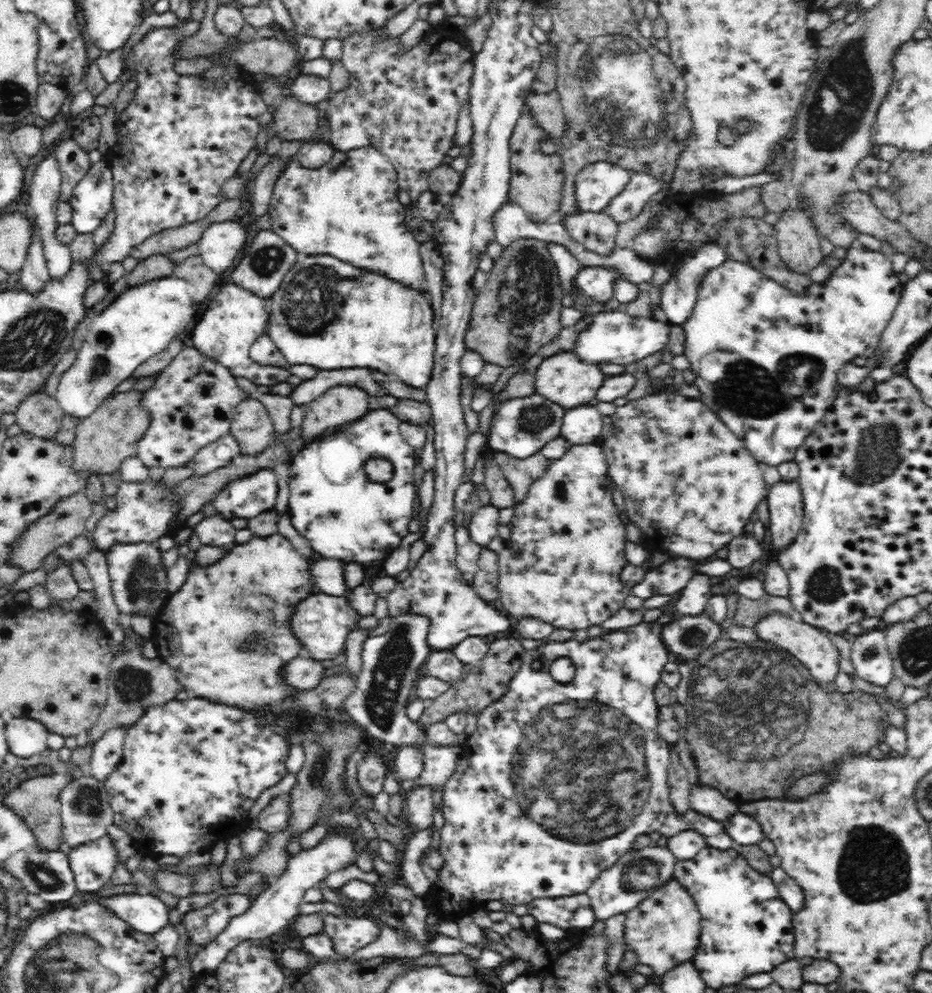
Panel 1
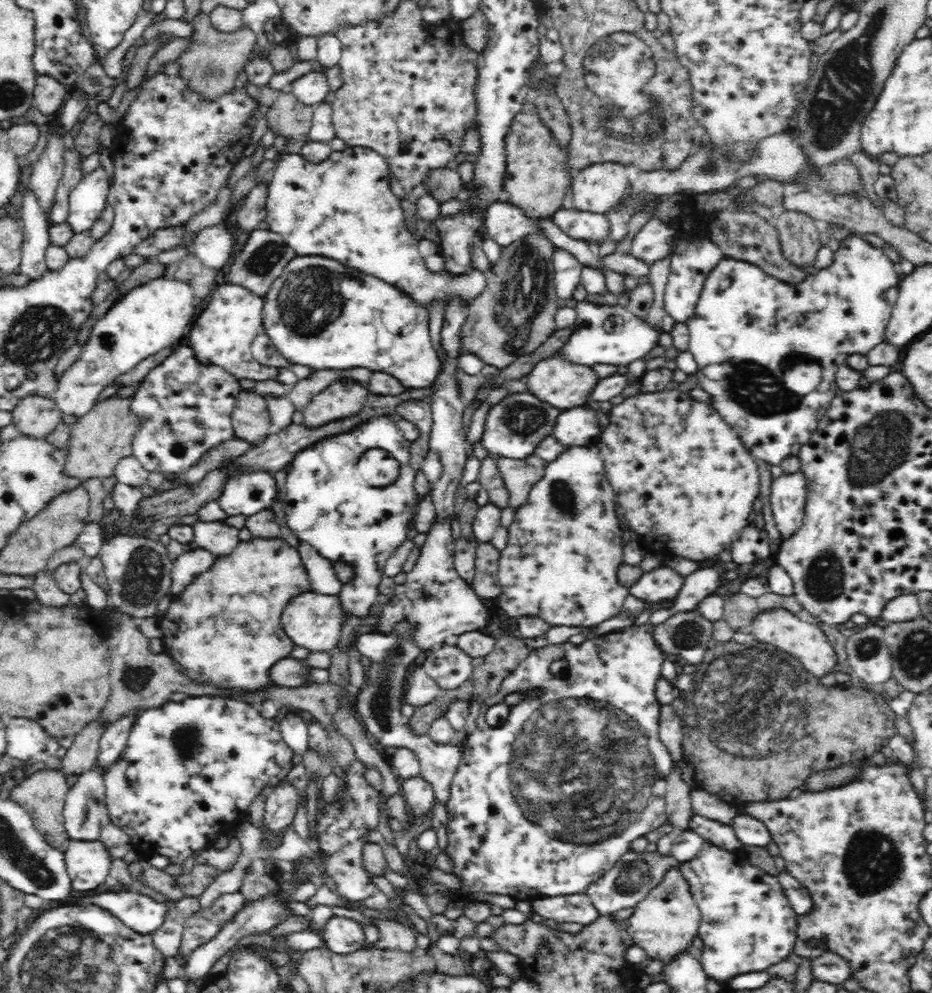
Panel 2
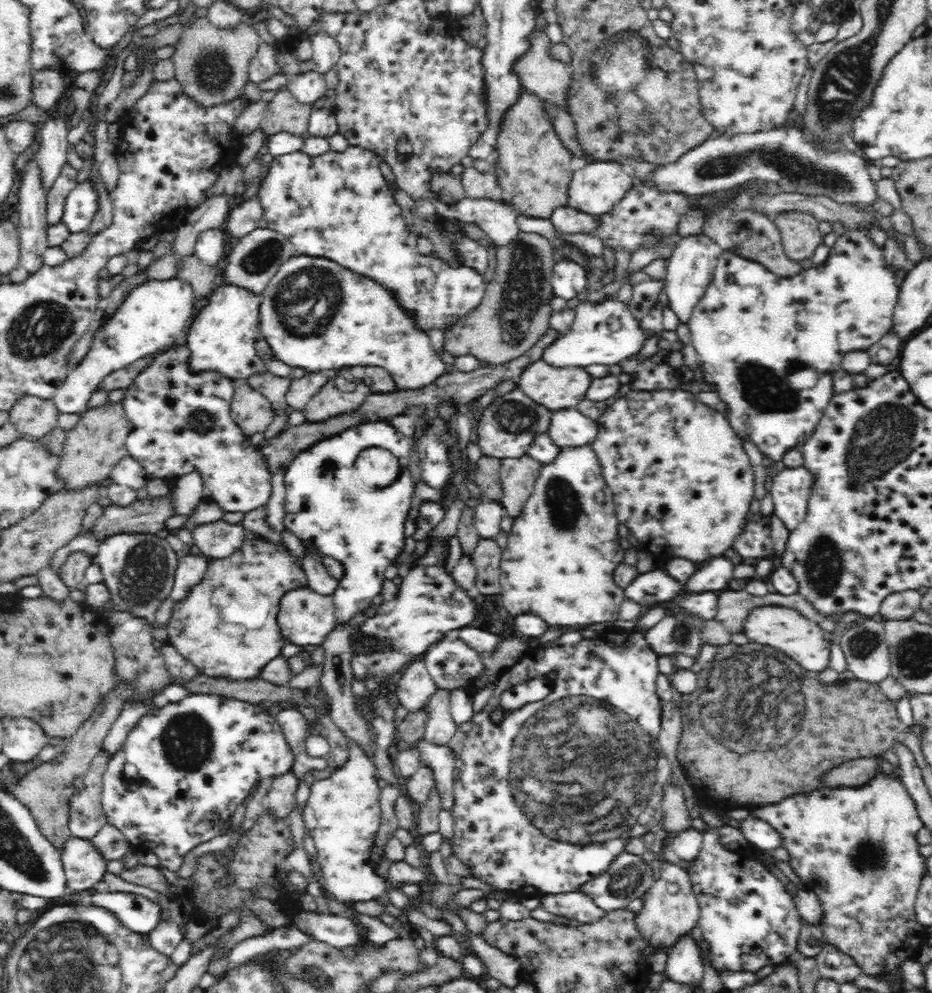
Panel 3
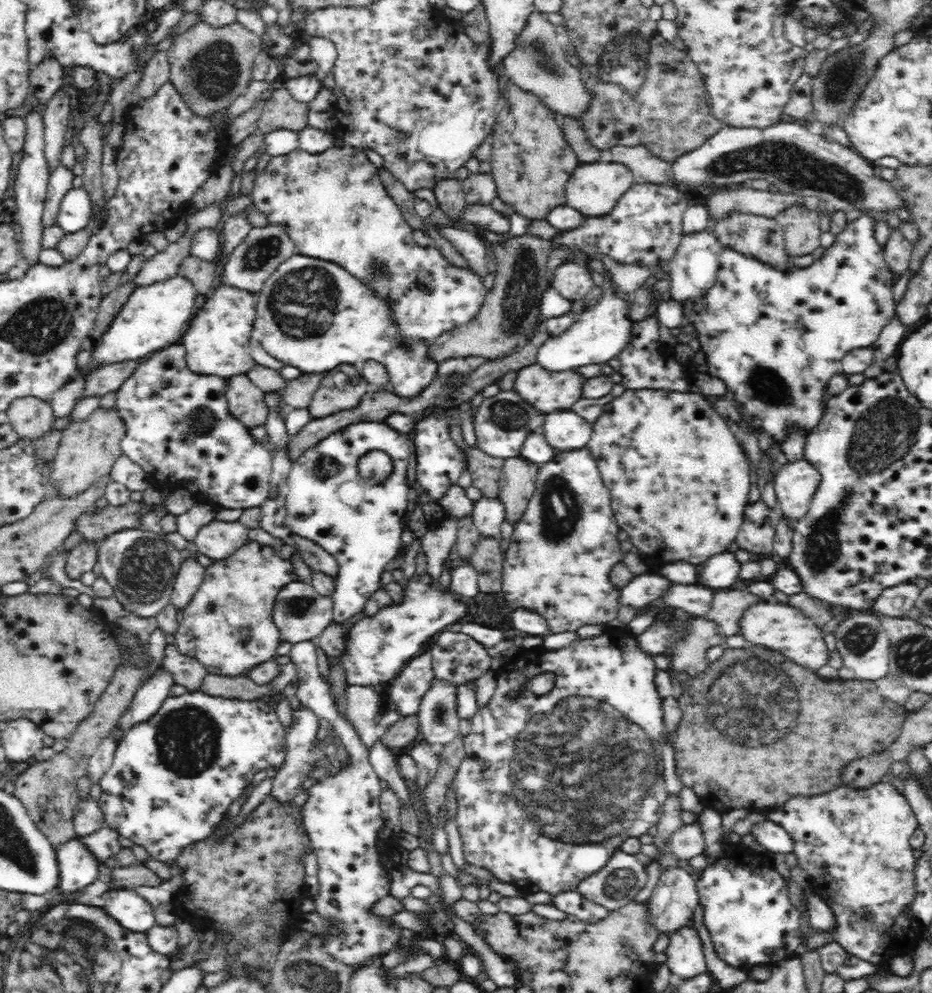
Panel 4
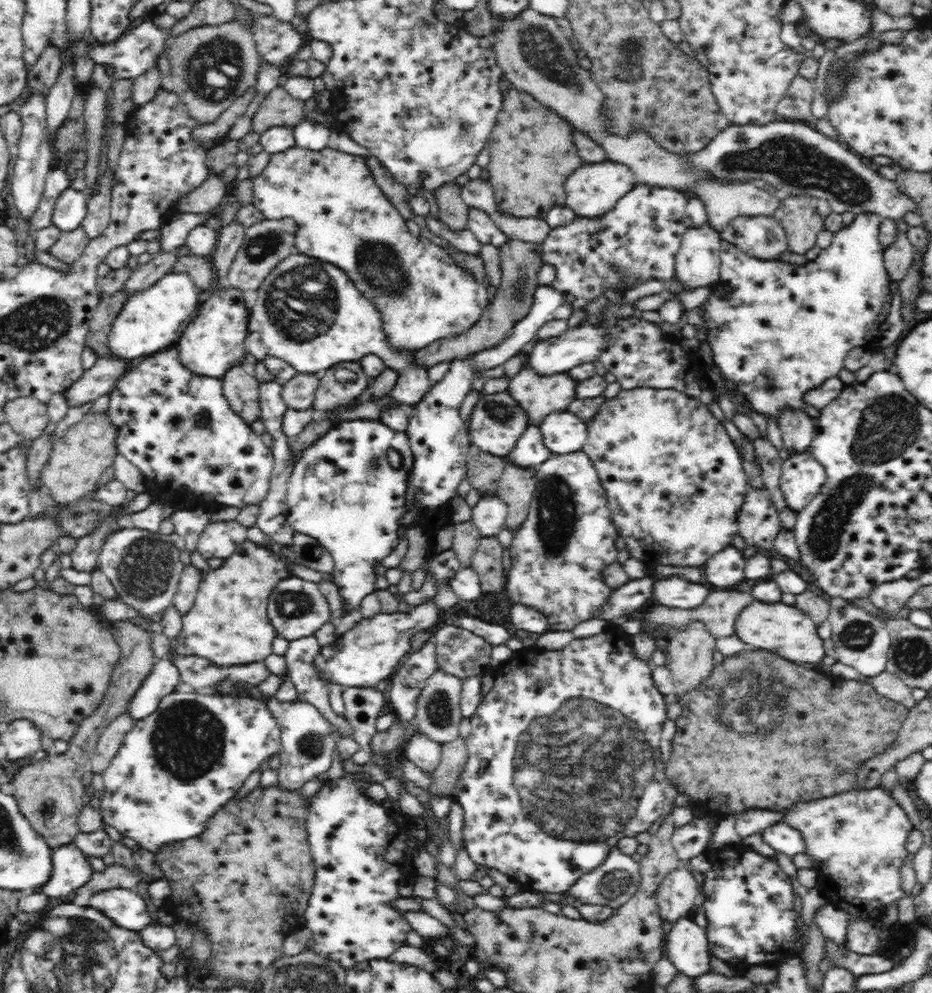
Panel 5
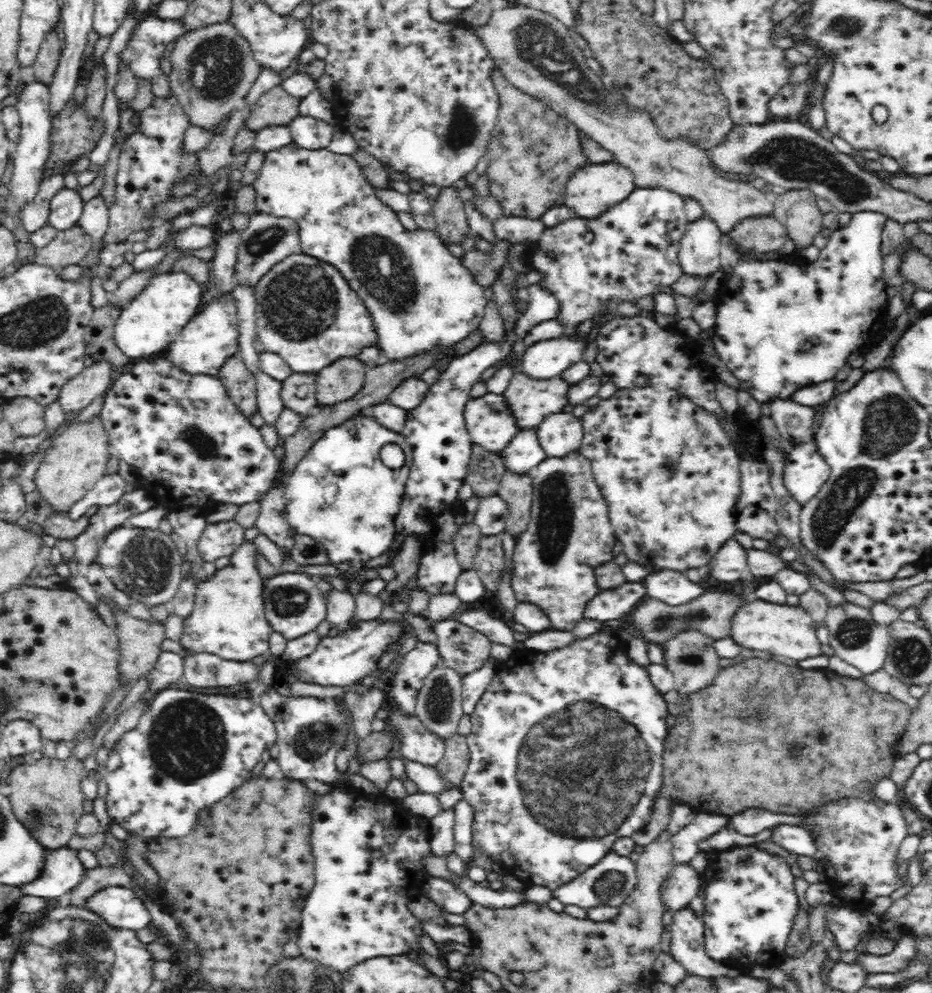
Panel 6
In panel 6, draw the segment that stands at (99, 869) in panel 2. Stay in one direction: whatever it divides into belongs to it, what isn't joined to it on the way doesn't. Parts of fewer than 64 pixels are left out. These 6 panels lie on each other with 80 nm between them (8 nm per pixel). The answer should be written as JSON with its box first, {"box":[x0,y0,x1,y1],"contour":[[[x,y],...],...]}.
{"box":[18,848,84,898],"contour":[[[60,848],[44,858],[38,876],[18,886],[18,897],[58,898],[76,888],[83,877],[84,866],[76,850]]]}

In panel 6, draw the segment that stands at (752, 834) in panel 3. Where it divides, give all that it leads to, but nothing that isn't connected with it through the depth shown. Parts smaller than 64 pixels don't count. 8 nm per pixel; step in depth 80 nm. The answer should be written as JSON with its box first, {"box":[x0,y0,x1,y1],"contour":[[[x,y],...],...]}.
{"box":[772,824,819,858],"contour":[[[782,824],[774,827],[772,841],[791,854],[814,858],[819,856],[818,845],[812,832],[801,826]]]}

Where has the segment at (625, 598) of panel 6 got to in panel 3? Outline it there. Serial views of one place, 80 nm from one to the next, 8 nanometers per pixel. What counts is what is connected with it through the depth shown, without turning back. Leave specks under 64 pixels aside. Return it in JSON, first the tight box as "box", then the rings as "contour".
{"box":[624,570,680,604],"contour":[[[656,570],[656,572],[640,573],[630,586],[624,588],[624,596],[636,604],[654,604],[654,602],[670,602],[672,596],[676,596],[676,592],[680,590],[680,584],[666,576],[664,572]]]}

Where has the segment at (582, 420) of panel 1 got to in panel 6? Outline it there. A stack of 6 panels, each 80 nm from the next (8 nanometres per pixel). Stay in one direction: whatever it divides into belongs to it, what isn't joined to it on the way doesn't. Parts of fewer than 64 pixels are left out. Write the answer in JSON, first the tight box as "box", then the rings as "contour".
{"box":[534,411,584,459],"contour":[[[564,411],[544,417],[534,430],[542,451],[552,459],[577,452],[584,438],[581,418]]]}

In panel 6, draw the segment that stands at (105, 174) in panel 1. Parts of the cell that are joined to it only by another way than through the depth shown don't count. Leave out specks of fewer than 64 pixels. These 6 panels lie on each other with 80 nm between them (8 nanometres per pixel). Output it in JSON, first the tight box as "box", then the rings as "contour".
{"box":[48,187,84,231],"contour":[[[62,187],[50,199],[48,225],[58,231],[76,226],[83,206],[84,201],[78,191]]]}

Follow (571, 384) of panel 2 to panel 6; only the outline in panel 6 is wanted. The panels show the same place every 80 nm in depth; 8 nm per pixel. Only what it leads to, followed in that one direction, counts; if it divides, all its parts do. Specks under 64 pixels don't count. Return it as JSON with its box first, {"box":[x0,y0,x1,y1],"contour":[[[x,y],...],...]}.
{"box":[501,371,569,430],"contour":[[[516,371],[501,396],[516,421],[516,427],[534,430],[544,417],[563,411],[569,386],[560,376],[534,380]]]}

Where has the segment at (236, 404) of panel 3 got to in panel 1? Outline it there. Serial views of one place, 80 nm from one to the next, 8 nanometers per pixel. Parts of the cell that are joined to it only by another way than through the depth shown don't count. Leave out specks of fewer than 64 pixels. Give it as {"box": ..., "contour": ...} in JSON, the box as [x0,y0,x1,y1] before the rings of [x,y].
{"box":[230,396,275,454],"contour":[[[246,396],[236,405],[231,419],[230,435],[232,440],[241,447],[242,454],[258,454],[258,452],[266,450],[268,444],[272,442],[274,434],[275,429],[272,420],[260,400]]]}

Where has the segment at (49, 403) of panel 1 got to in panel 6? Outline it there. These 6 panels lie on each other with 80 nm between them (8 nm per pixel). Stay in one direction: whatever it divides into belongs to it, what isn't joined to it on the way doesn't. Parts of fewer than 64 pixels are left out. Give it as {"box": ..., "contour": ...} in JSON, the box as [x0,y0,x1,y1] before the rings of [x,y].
{"box":[2,397,45,437],"contour":[[[14,397],[2,402],[4,420],[17,437],[35,437],[45,428],[45,407],[28,397]]]}

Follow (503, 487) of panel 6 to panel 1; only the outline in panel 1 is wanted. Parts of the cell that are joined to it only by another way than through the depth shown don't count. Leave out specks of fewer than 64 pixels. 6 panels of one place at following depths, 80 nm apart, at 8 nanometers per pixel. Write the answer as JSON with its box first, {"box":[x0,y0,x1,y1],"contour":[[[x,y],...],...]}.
{"box":[492,452,549,504],"contour":[[[493,452],[492,458],[496,460],[504,479],[514,491],[515,504],[526,498],[532,484],[544,476],[549,465],[549,461],[539,453],[528,458],[516,459],[500,452]]]}

